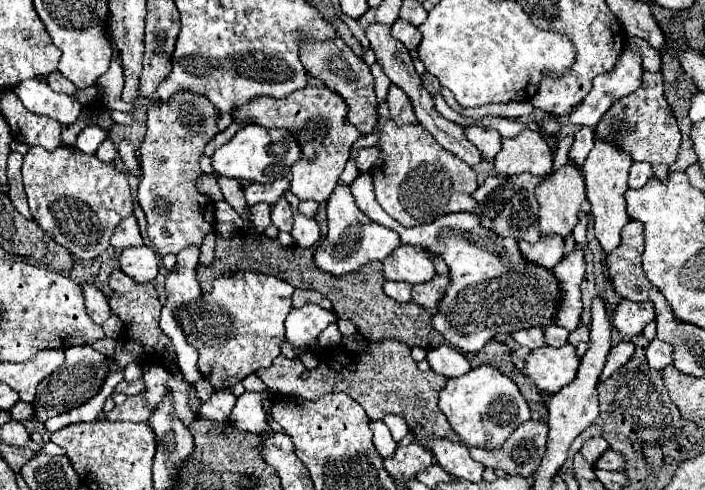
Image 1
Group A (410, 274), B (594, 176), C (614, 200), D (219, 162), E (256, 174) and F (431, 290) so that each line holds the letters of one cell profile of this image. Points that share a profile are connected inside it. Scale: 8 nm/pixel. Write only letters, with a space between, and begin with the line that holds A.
A
B C
D E
F

